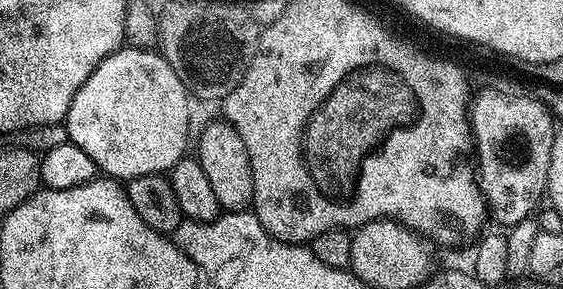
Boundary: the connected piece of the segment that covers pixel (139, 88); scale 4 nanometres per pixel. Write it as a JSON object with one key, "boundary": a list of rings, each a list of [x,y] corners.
{"boundary":[[[122,48],[111,56],[107,56],[107,60],[103,60],[99,64],[99,68],[95,68],[95,72],[91,72],[91,76],[87,76],[87,80],[83,84],[83,88],[79,88],[79,92],[75,92],[75,100],[71,100],[71,108],[67,112],[64,125],[69,133],[69,141],[74,142],[79,148],[83,148],[83,152],[87,152],[87,156],[91,156],[91,160],[95,160],[98,171],[102,175],[118,180],[128,180],[135,176],[147,176],[148,174],[165,174],[173,169],[173,165],[179,159],[186,157],[188,148],[191,146],[191,134],[189,138],[189,102],[191,103],[191,94],[186,90],[185,85],[179,80],[179,76],[175,72],[175,68],[171,64],[167,64],[167,60],[156,49],[134,50],[132,48]]]}

